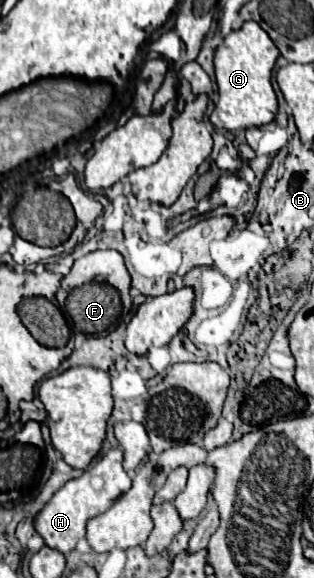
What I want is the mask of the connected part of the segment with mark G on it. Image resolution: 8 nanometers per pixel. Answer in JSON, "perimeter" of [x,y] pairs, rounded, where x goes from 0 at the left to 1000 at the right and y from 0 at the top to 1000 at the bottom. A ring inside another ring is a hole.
{"perimeter":[[[783,36],[771,50],[739,54],[713,74],[688,85],[688,140],[694,140],[694,178],[666,201],[694,223],[758,227],[796,216],[847,216],[873,209],[885,196],[885,171],[866,154],[866,119],[885,102],[885,81],[866,74],[854,57],[815,40]]]}

